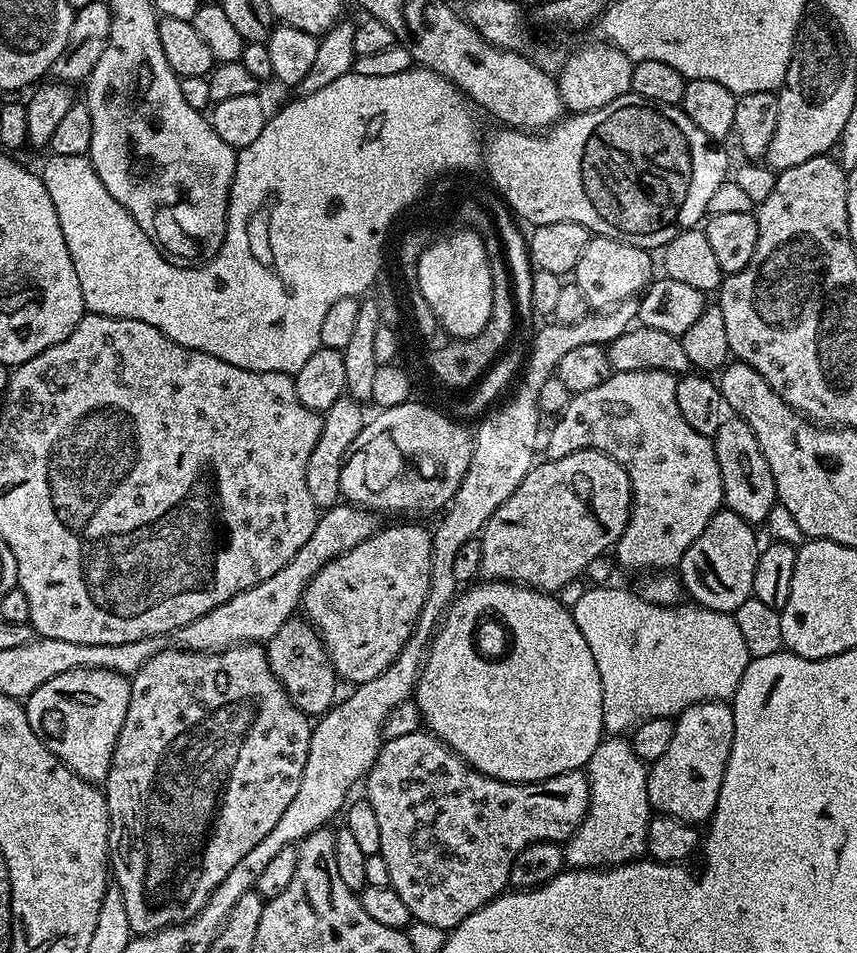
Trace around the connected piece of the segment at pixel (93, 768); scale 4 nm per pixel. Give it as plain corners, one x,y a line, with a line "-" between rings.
72,668
66,674
58,674
50,678
34,694
26,698
28,721
38,734
38,738
47,746
61,762
74,774
78,774
91,784
99,785
108,776
108,767
114,754
114,746
118,734
122,730
122,722
126,722
126,710
130,706
131,679
105,668

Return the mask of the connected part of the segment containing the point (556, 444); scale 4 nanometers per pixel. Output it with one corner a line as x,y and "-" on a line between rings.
662,370
613,372
606,382
602,382
602,386
575,393
569,399
563,412
559,413
557,420
560,421
548,436
548,445
542,448
543,455
550,460
593,448
605,452
624,467
632,483
632,516
614,546
614,553
622,567
633,568
636,572
643,568
668,570
671,564
672,567
679,565
684,551
695,542
698,534
702,534
702,530
706,530
710,518
721,511
724,502
715,443
709,437
698,434
698,430
682,418
682,410
678,410
676,382
677,377
673,373

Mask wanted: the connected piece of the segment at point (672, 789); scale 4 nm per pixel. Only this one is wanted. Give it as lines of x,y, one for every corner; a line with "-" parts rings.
704,700
685,708
675,717
666,754
651,761
648,770
649,805
657,813
685,820
693,826
711,820
733,742
734,714
725,701

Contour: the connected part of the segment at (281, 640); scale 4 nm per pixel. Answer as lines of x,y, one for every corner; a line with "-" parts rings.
293,618
278,629
278,634
266,642
268,653
268,665
278,678
278,682
286,690
286,694
309,718
319,718
337,703
336,684
338,677
334,666
328,657
328,651
324,649
324,642
320,639
320,633
304,618

